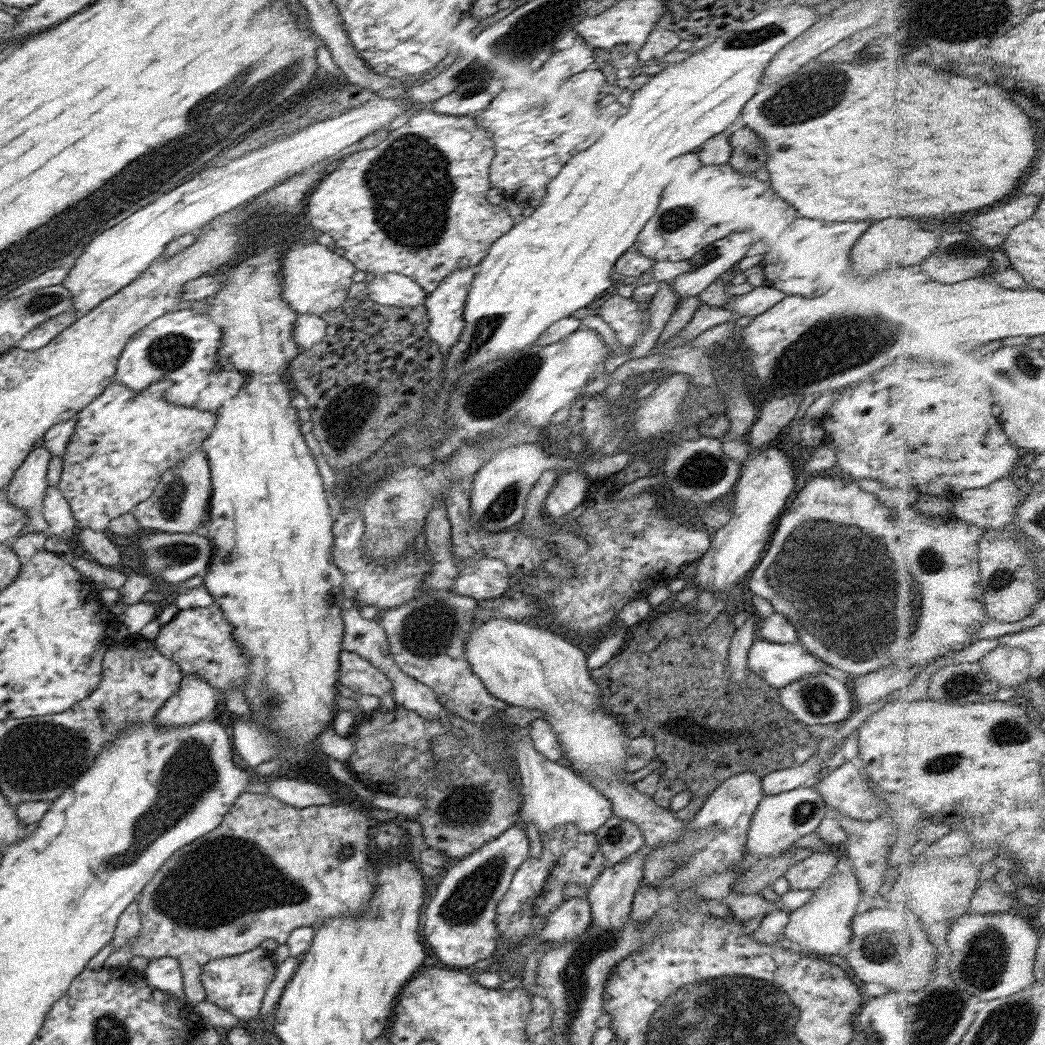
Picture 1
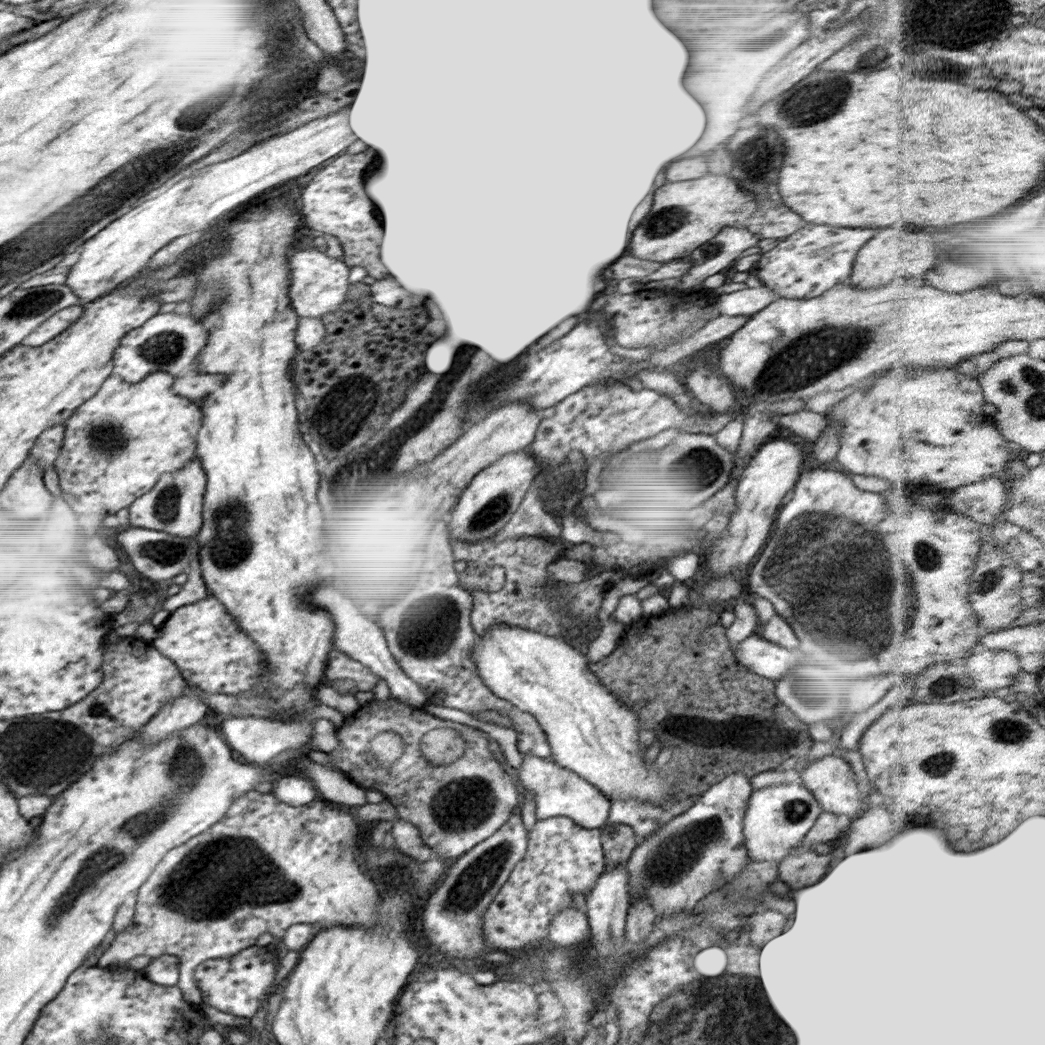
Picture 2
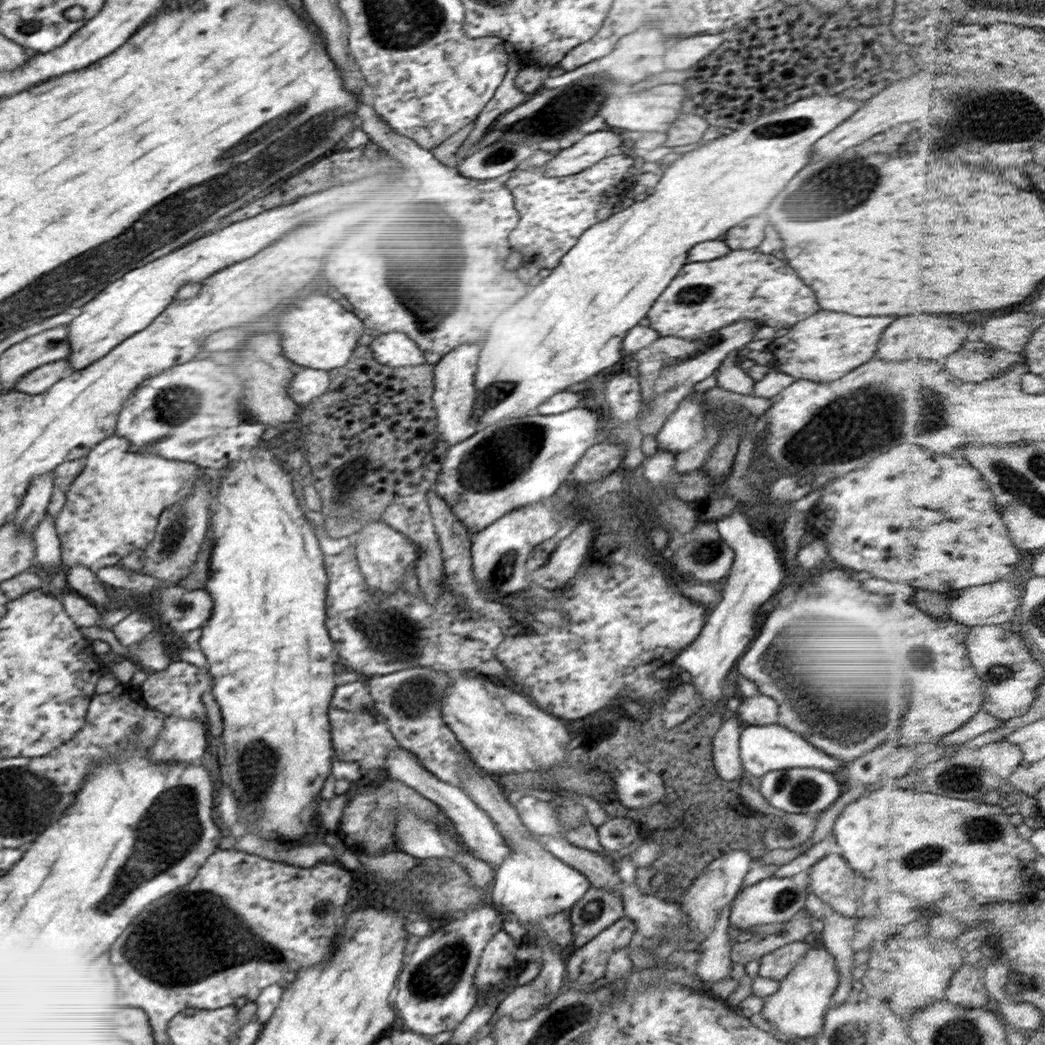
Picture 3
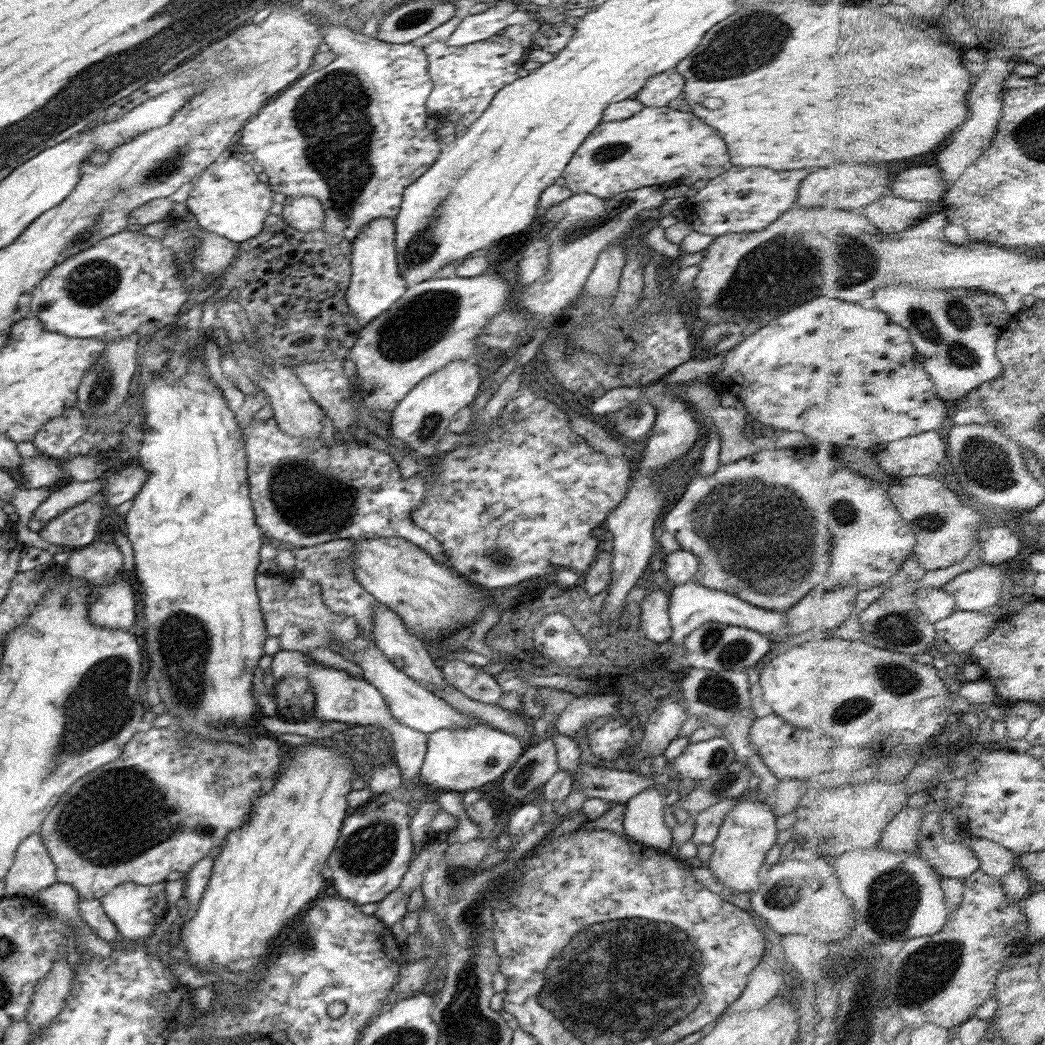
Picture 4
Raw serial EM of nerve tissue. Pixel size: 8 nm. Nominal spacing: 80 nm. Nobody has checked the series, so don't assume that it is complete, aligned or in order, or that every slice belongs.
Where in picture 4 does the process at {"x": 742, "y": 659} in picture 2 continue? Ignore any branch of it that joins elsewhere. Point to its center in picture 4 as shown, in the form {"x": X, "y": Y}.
{"x": 690, "y": 604}

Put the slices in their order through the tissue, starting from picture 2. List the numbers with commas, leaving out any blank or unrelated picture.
2, 1, 3, 4

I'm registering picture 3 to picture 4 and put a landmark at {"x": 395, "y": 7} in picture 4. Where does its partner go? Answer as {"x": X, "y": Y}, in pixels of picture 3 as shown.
{"x": 483, "y": 139}

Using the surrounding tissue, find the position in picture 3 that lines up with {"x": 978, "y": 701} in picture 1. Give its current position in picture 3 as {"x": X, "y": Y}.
{"x": 964, "y": 799}

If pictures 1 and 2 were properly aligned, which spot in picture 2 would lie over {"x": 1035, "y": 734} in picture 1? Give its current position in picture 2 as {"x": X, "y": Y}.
{"x": 1030, "y": 731}

